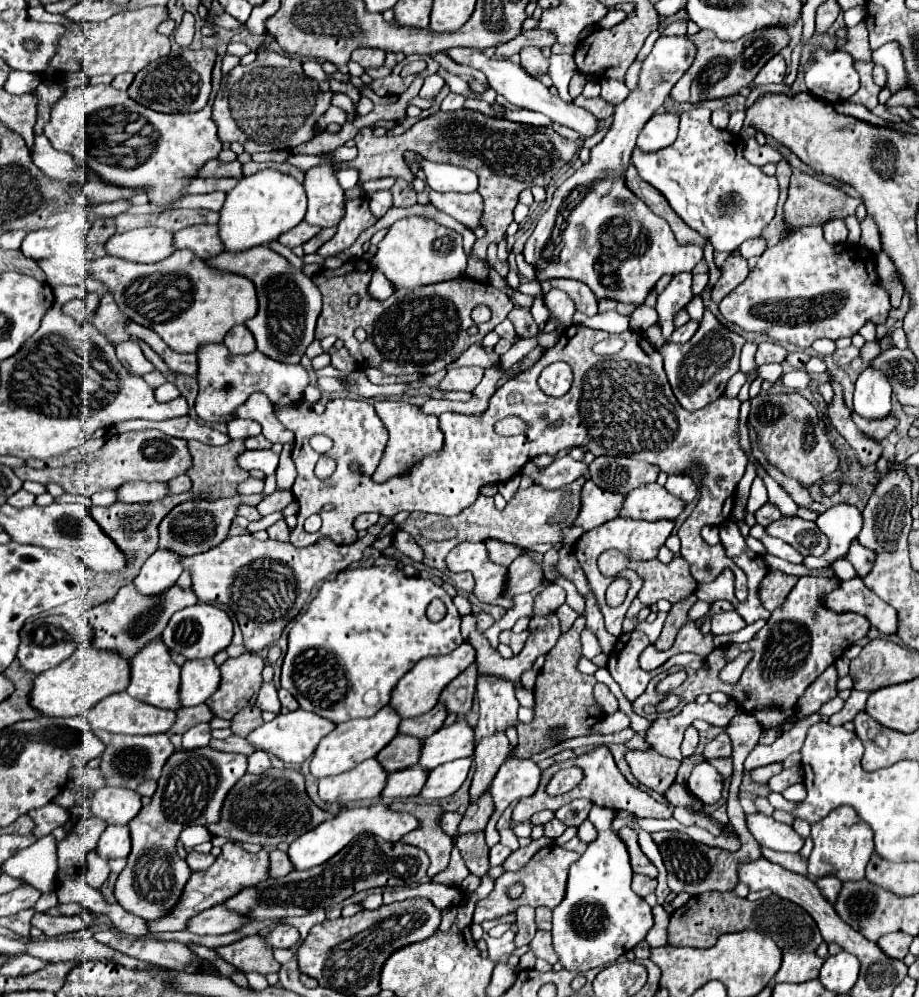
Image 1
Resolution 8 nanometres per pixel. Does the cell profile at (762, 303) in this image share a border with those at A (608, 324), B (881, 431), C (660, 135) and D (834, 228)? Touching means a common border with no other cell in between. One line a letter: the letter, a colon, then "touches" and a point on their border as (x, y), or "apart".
A: apart
B: apart
C: apart
D: touches (829, 242)

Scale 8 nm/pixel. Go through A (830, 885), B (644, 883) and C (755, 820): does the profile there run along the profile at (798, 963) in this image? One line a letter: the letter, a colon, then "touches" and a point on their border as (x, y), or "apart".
A: apart
B: apart
C: apart

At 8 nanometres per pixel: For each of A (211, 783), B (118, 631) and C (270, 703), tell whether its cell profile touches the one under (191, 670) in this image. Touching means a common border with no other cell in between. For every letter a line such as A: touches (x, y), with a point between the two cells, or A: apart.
A: apart
B: apart
C: apart

